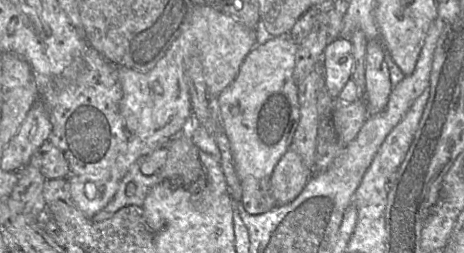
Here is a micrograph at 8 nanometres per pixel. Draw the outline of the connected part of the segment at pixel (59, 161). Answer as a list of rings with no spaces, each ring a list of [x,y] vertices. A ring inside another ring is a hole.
[[[46,140],[32,155],[30,163],[37,167],[46,180],[67,178],[68,162],[60,149]]]

